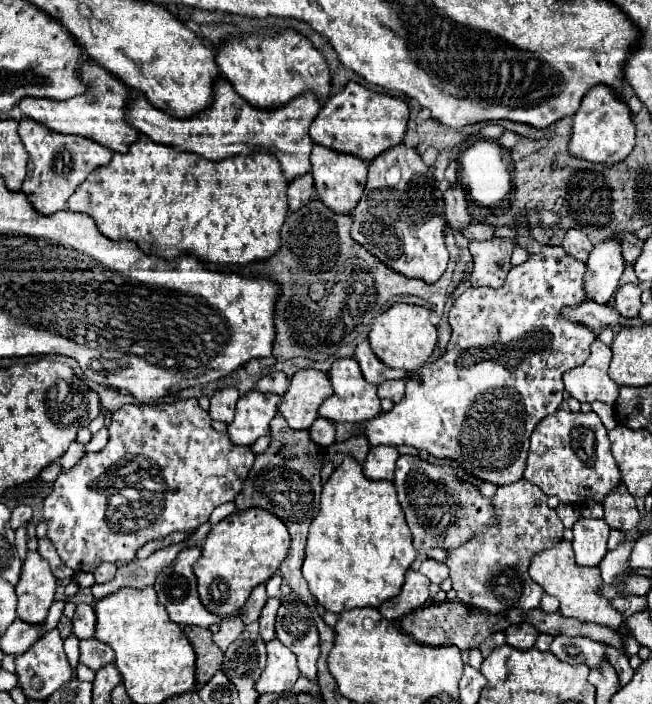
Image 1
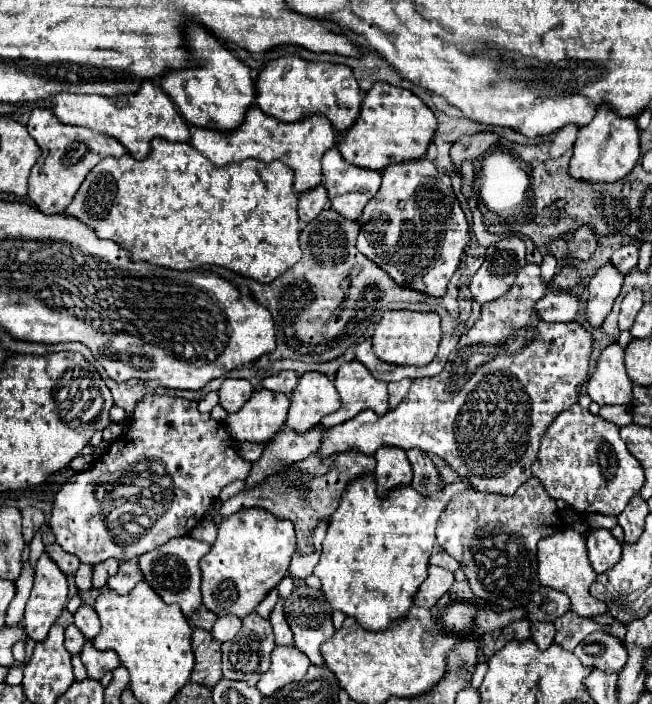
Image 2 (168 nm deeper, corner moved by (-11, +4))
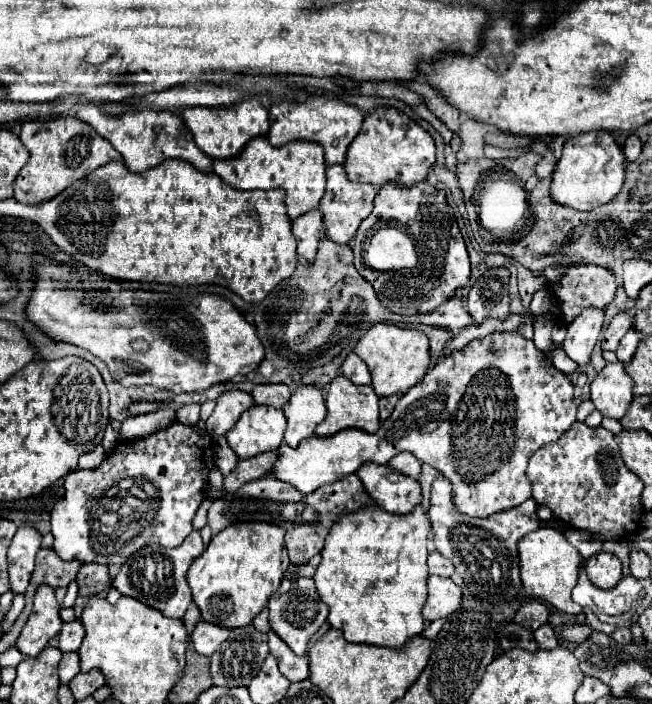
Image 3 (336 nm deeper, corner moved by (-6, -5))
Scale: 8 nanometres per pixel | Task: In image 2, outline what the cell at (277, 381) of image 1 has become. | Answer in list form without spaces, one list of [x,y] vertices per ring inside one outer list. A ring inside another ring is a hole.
[[[280,372],[280,374],[264,378],[262,386],[268,390],[274,390],[274,392],[280,390],[282,394],[292,394],[296,382],[298,382],[298,376],[294,372]]]

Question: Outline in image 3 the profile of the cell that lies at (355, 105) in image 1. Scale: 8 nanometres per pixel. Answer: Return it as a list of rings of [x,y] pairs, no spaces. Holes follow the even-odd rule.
[[[377,107],[373,109],[349,145],[345,171],[347,177],[355,183],[371,183],[381,187],[387,181],[397,181],[401,185],[415,185],[427,177],[427,169],[435,163],[435,141],[433,137],[411,117],[395,107]]]

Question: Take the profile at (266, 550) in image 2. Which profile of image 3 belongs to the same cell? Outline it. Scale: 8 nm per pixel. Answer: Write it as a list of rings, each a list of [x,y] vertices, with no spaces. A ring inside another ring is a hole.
[[[243,521],[229,525],[211,539],[203,555],[191,563],[187,583],[203,621],[231,629],[251,623],[261,613],[269,597],[277,593],[287,567],[283,529],[265,521]]]

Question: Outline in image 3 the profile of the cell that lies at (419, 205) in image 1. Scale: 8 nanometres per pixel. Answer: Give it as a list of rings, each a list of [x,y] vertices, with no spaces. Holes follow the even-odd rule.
[[[421,181],[419,185],[411,187],[391,183],[383,185],[375,197],[375,207],[371,215],[359,225],[357,235],[349,245],[355,253],[357,271],[373,285],[383,305],[389,307],[393,313],[415,315],[435,311],[445,299],[453,295],[453,291],[465,287],[469,279],[469,255],[459,233],[457,221],[453,217],[453,211],[445,201],[445,191],[435,189],[427,181]],[[379,221],[399,221],[399,225],[407,227],[419,249],[419,269],[415,273],[371,273],[371,269],[363,265],[363,241],[371,237],[371,229],[375,229]]]

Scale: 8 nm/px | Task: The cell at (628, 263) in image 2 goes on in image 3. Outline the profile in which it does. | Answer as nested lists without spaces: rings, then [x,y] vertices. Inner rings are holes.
[[[571,265],[559,283],[549,283],[549,289],[563,301],[565,321],[571,323],[573,317],[579,315],[585,307],[607,307],[615,297],[617,277],[609,269],[599,265]]]

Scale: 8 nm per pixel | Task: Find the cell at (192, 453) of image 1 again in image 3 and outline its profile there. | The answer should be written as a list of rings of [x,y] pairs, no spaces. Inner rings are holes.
[[[173,421],[169,427],[159,429],[135,441],[123,441],[97,469],[73,471],[65,477],[65,495],[51,511],[51,533],[55,537],[53,549],[63,561],[77,559],[81,563],[119,563],[127,561],[131,553],[143,545],[179,547],[193,531],[193,517],[205,499],[209,473],[215,469],[213,437],[199,425],[183,425]]]

